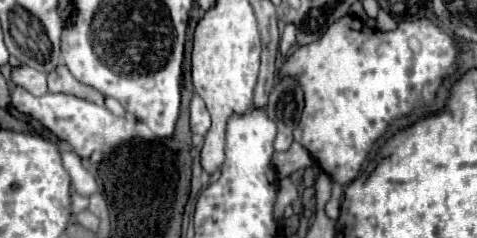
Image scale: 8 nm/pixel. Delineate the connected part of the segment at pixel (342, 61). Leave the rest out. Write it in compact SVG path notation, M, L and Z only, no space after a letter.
M339 18L317 42L301 46L281 66L279 74L283 76L283 72L287 72L287 76L299 76L299 84L305 92L305 110L295 130L295 140L309 150L323 172L327 172L337 184L347 186L359 174L365 156L369 154L373 142L385 132L387 124L409 114L415 106L429 104L433 100L433 92L437 90L441 78L453 72L455 56L457 50L453 38L427 18L401 22L397 30L385 34L361 24L359 18Z

